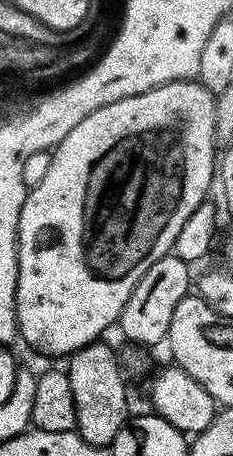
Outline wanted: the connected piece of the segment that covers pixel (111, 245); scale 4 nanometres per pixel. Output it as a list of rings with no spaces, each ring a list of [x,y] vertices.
[[[177,80],[171,84],[161,84],[158,88],[148,90],[144,94],[136,94],[124,98],[120,102],[112,102],[104,105],[103,108],[97,108],[92,114],[88,114],[88,118],[84,118],[84,122],[79,122],[73,130],[66,135],[62,141],[50,152],[50,161],[48,162],[48,170],[44,173],[44,178],[35,188],[29,189],[26,193],[26,201],[20,210],[20,222],[18,223],[18,277],[16,278],[16,318],[18,319],[18,336],[20,340],[29,347],[28,349],[35,352],[42,352],[45,355],[53,358],[69,357],[75,352],[79,352],[84,346],[95,343],[99,339],[98,336],[105,328],[110,328],[119,323],[124,306],[128,302],[128,298],[132,298],[132,290],[136,290],[136,282],[140,282],[140,278],[144,278],[144,274],[148,274],[148,266],[152,266],[152,262],[160,262],[160,258],[171,255],[174,243],[177,240],[177,235],[184,227],[184,222],[187,222],[189,215],[197,209],[202,203],[208,200],[210,196],[210,183],[215,183],[216,180],[216,152],[214,156],[213,148],[216,145],[216,137],[214,127],[216,126],[216,106],[214,105],[216,96],[210,92],[200,82],[194,80]]]

